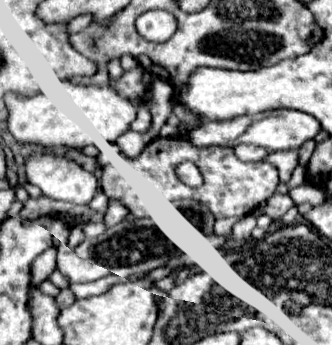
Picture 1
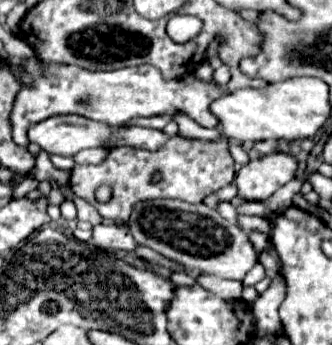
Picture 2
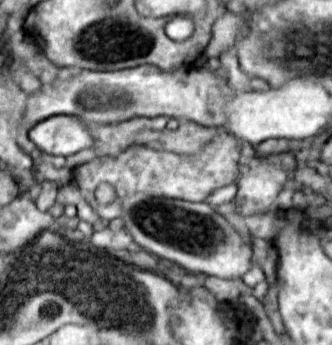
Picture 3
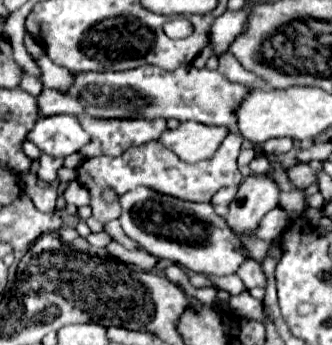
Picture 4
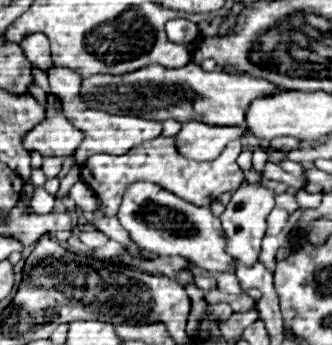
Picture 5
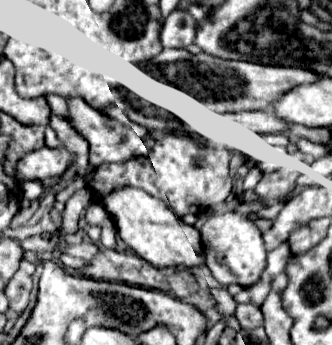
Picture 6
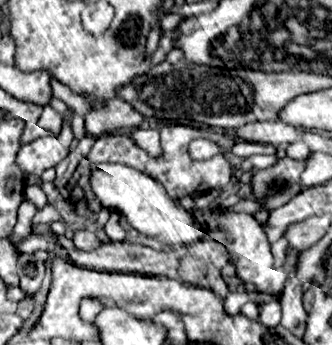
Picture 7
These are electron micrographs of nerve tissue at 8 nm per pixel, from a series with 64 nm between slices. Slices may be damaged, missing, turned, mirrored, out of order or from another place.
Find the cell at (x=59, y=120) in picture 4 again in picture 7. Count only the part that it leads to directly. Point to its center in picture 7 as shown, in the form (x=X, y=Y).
(x=47, y=152)

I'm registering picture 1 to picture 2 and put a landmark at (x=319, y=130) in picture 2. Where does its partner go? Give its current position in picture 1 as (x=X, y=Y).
(x=11, y=142)

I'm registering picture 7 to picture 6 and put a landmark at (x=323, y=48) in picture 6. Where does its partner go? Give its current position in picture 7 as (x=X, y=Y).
(x=317, y=58)

